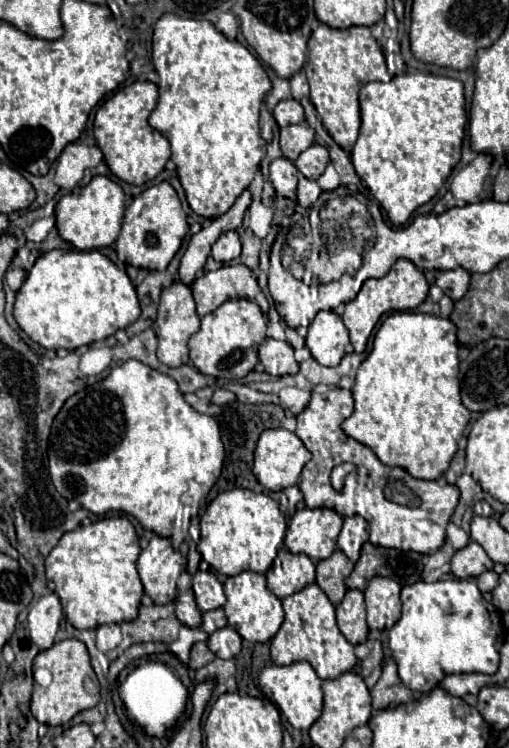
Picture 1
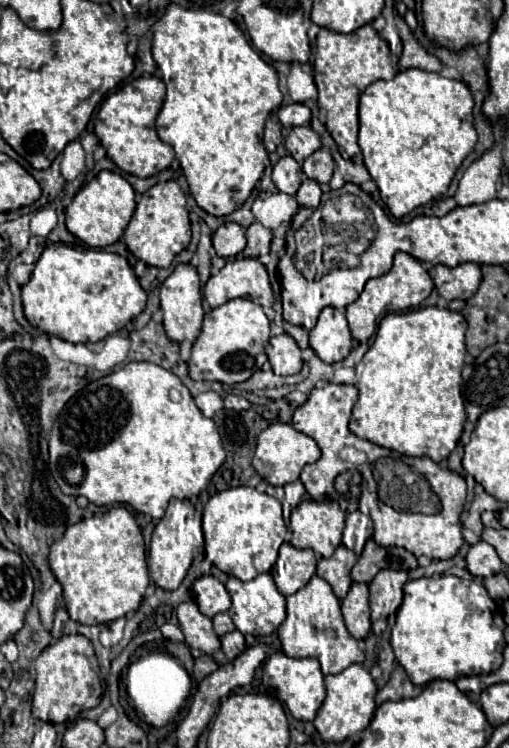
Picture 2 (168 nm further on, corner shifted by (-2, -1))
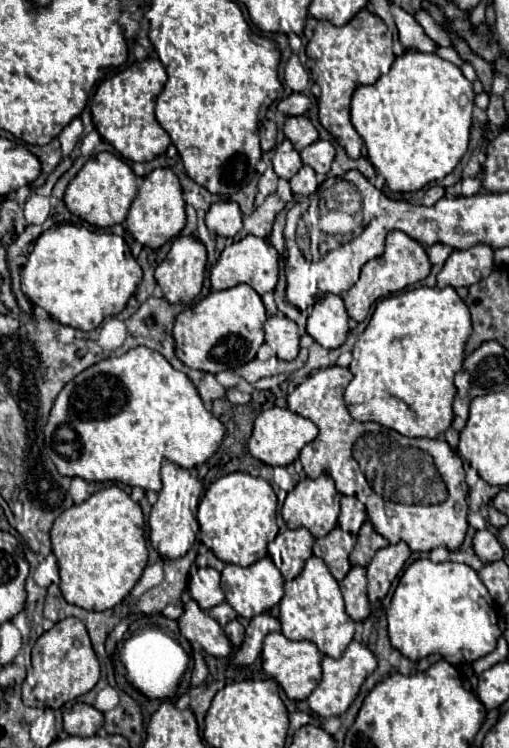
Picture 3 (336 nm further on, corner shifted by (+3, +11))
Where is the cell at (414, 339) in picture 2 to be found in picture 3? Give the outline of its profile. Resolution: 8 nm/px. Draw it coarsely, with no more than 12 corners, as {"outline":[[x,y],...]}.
{"outline":[[453,288],[377,302],[349,414],[409,438],[453,422],[471,314]]}

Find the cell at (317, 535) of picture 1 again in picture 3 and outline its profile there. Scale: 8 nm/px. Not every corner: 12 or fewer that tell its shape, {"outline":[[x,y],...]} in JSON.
{"outline":[[329,474],[301,480],[285,498],[289,528],[315,538],[337,526],[339,498]]}

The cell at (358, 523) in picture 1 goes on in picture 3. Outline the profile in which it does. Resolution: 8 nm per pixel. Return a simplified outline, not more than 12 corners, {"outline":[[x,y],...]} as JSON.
{"outline":[[341,496],[339,528],[357,534],[367,520],[355,496]]}

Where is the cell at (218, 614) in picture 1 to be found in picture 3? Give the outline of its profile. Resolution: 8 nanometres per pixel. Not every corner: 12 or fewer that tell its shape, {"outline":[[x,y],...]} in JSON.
{"outline":[[227,604],[207,610],[221,626],[237,618],[237,612]]}

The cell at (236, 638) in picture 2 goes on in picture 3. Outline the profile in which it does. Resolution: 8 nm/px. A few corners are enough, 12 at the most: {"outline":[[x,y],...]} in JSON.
{"outline":[[237,620],[225,626],[225,634],[235,648],[243,642],[245,630]]}

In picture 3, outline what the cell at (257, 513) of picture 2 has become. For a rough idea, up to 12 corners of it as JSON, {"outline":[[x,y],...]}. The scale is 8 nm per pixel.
{"outline":[[215,480],[197,509],[201,542],[249,566],[277,536],[271,484]]}

